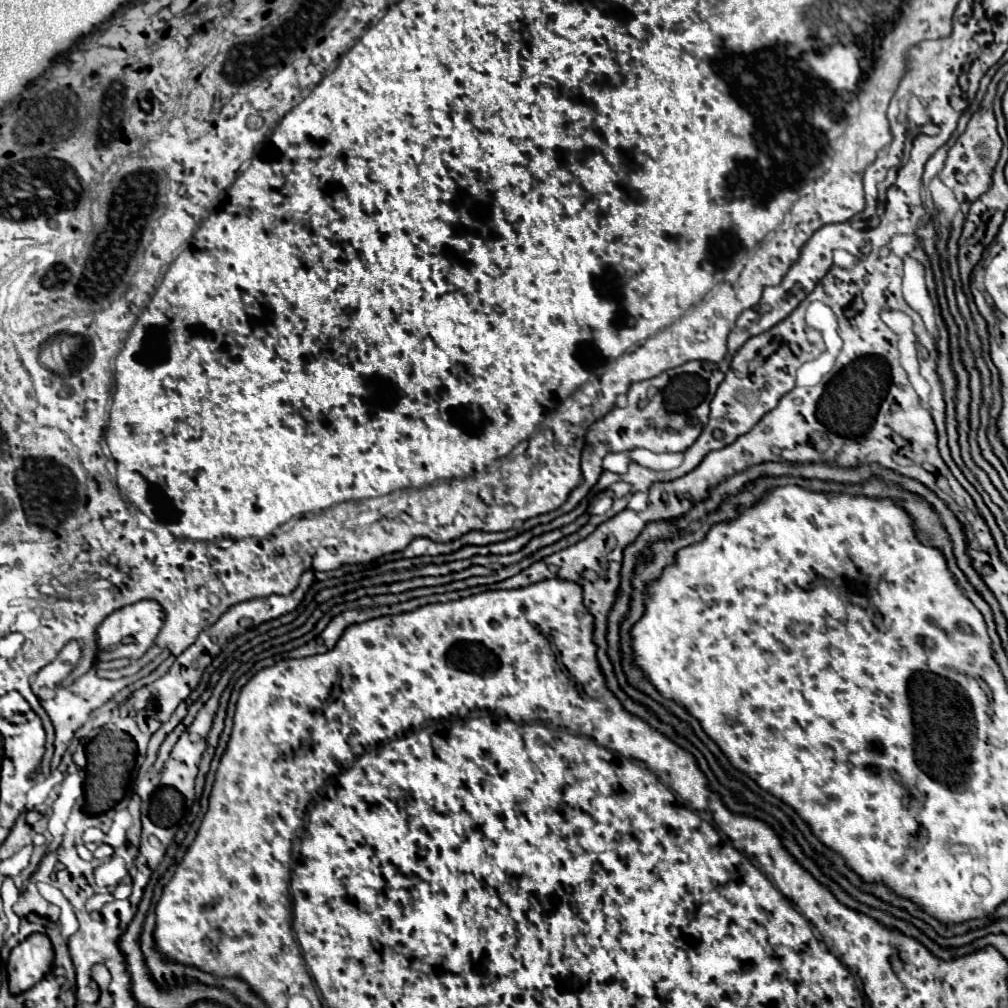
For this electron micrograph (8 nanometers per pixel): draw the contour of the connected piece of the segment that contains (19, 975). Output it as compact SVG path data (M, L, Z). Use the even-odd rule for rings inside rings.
M32 933L26 941L14 947L8 957L6 971L10 993L18 995L44 979L44 973L52 969L52 961L54 953L48 935Z

